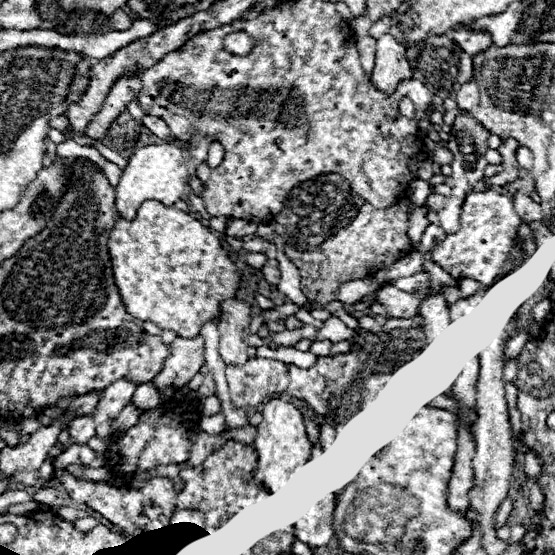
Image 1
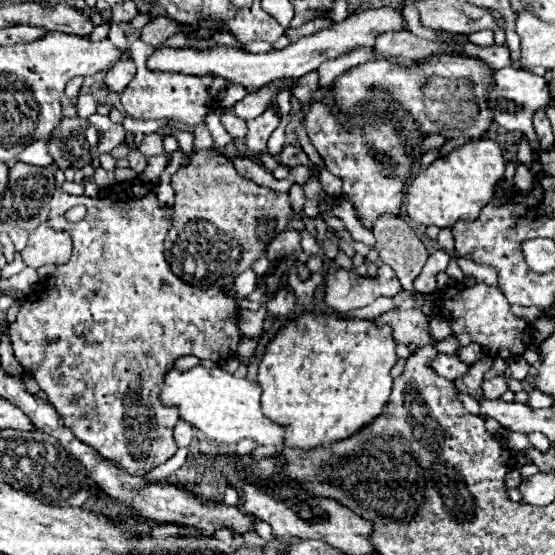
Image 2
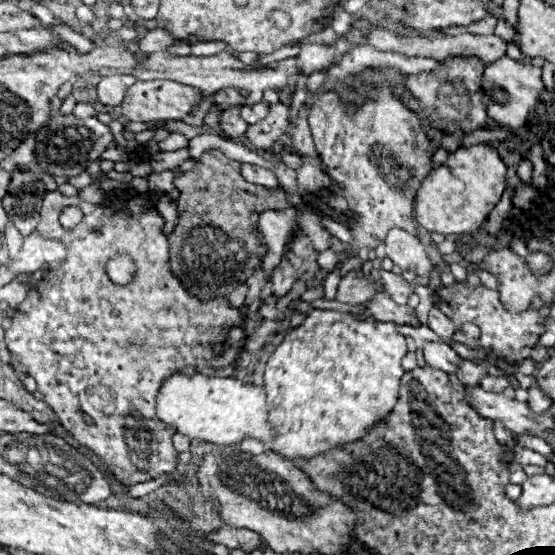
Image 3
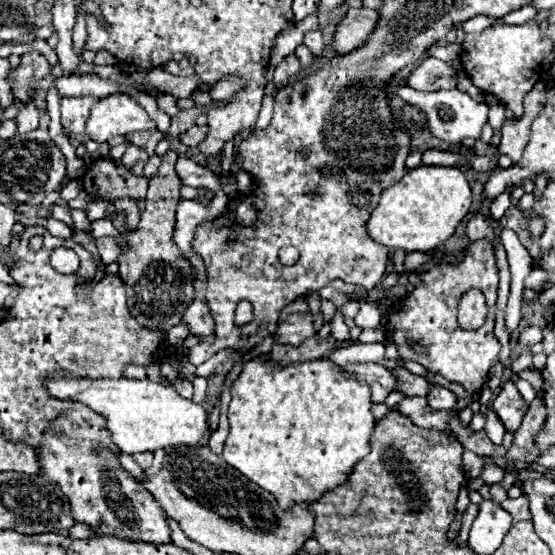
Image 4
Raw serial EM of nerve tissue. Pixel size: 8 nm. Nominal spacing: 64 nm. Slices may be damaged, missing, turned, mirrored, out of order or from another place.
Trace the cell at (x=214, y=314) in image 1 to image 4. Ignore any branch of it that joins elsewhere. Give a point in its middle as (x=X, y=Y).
(x=297, y=431)

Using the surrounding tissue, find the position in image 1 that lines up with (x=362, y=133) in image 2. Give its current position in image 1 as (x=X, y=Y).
(x=358, y=393)

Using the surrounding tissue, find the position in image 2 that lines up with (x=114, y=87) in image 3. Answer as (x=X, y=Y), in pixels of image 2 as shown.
(x=118, y=81)

